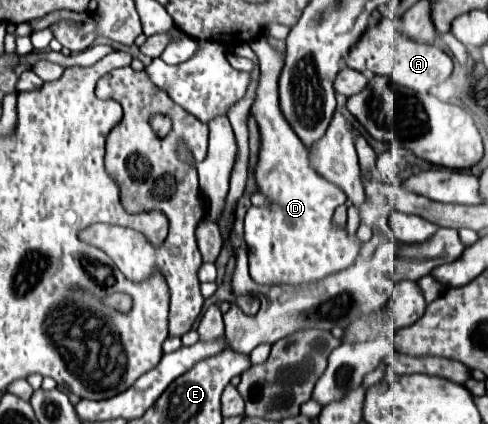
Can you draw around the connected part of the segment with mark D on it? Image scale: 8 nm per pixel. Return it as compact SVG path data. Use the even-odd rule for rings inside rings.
M258 36L256 40L248 42L254 54L258 56L260 62L260 78L258 78L258 88L256 88L256 98L250 108L250 116L256 120L258 130L260 130L260 152L258 152L258 164L254 168L254 178L258 192L268 200L268 206L252 206L246 212L244 220L244 240L248 244L248 262L250 262L250 278L256 284L304 284L304 282L314 282L320 280L328 274L346 270L348 266L354 264L360 242L356 240L354 234L346 234L346 230L338 230L332 224L332 214L334 210L346 202L344 192L334 186L332 182L324 180L318 176L308 162L308 150L296 136L296 132L290 128L286 122L280 102L278 102L278 76L284 66L284 54L270 46L266 36Z

